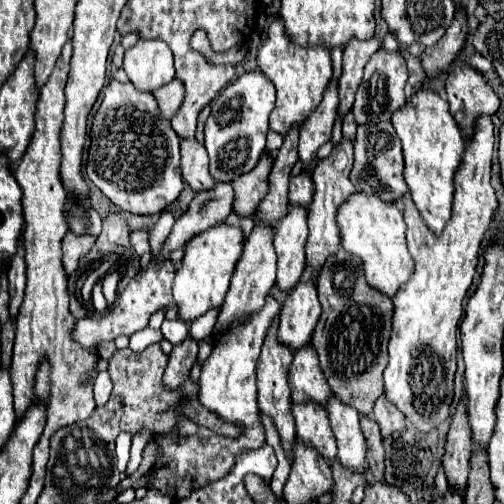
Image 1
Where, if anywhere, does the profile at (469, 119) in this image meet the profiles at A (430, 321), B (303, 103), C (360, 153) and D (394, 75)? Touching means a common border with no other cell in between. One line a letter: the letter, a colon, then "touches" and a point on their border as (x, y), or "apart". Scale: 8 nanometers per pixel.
A: touches (475, 124)
B: apart
C: apart
D: apart

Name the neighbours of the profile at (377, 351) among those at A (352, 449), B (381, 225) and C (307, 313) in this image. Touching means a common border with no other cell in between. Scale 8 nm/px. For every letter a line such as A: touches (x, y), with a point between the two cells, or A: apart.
A: touches (347, 404)
B: touches (364, 275)
C: touches (320, 311)

